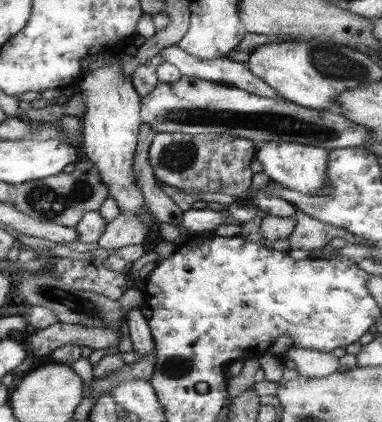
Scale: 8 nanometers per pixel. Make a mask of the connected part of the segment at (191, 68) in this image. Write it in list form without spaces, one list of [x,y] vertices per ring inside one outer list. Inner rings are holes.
[[[178,44],[163,47],[158,53],[163,61],[177,66],[183,76],[194,76],[198,79],[212,80],[214,83],[235,86],[255,95],[281,98],[281,95],[251,74],[246,63],[226,57],[217,59],[199,59],[181,49]]]

